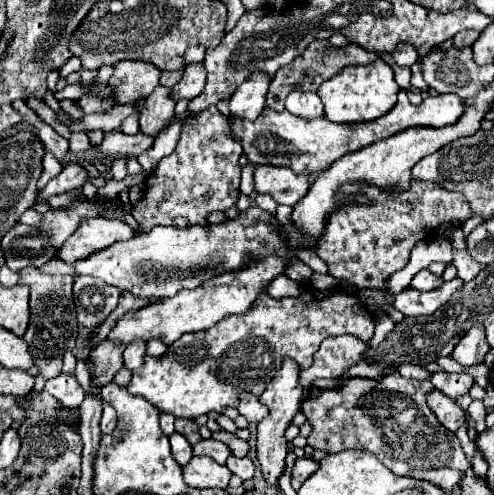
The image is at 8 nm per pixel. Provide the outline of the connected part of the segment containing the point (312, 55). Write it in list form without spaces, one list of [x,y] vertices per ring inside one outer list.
[[[313,41],[303,51],[303,55],[295,57],[289,65],[281,67],[275,73],[275,77],[271,79],[269,91],[267,91],[267,107],[275,109],[275,111],[285,111],[285,97],[291,91],[297,91],[297,89],[301,89],[301,91],[317,91],[323,81],[337,75],[343,67],[347,67],[347,65],[367,65],[367,63],[373,63],[377,59],[381,59],[377,53],[365,51],[365,49],[361,49],[359,45],[353,45],[353,43],[349,43],[347,47],[331,47],[329,41]]]

